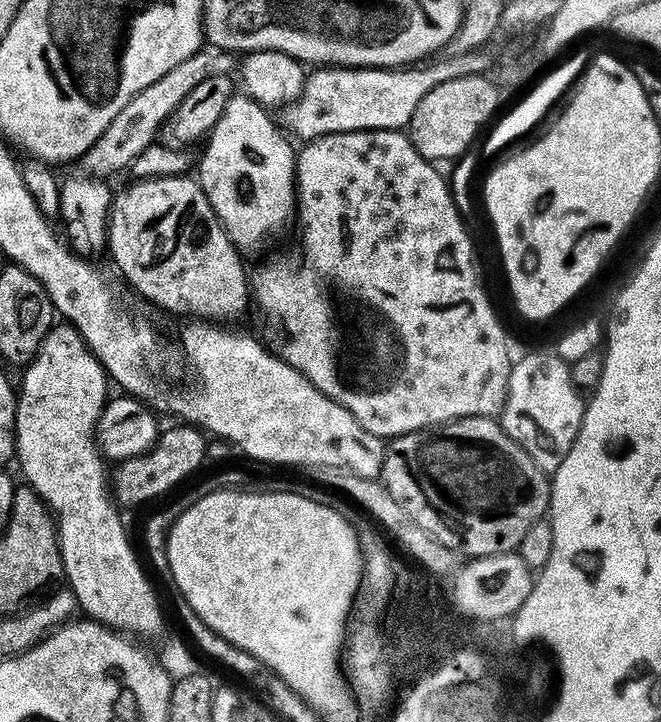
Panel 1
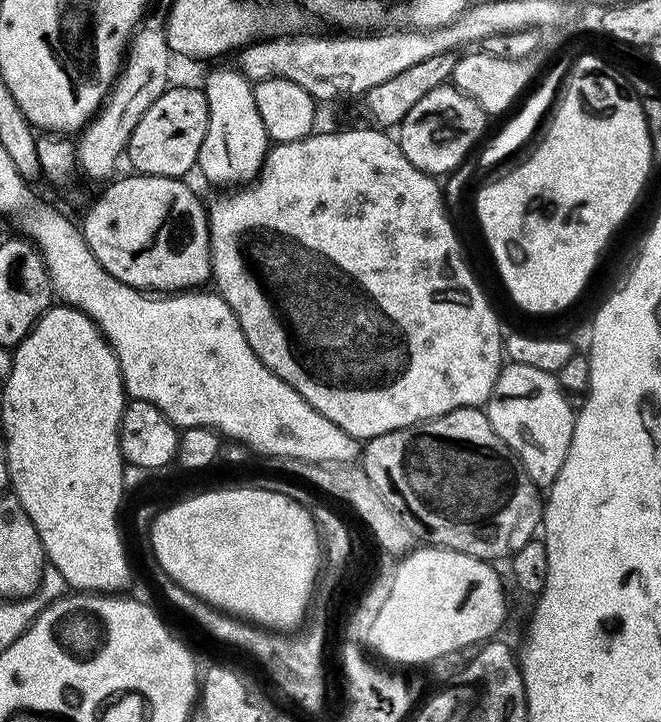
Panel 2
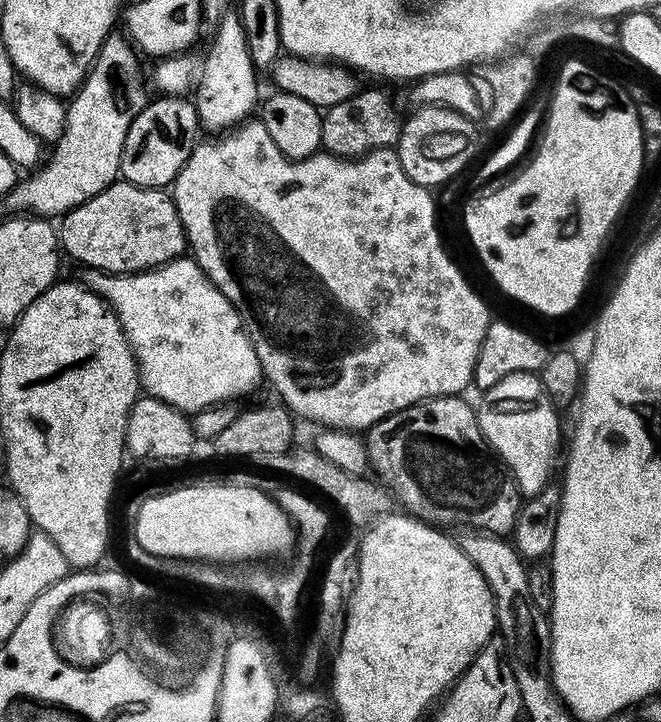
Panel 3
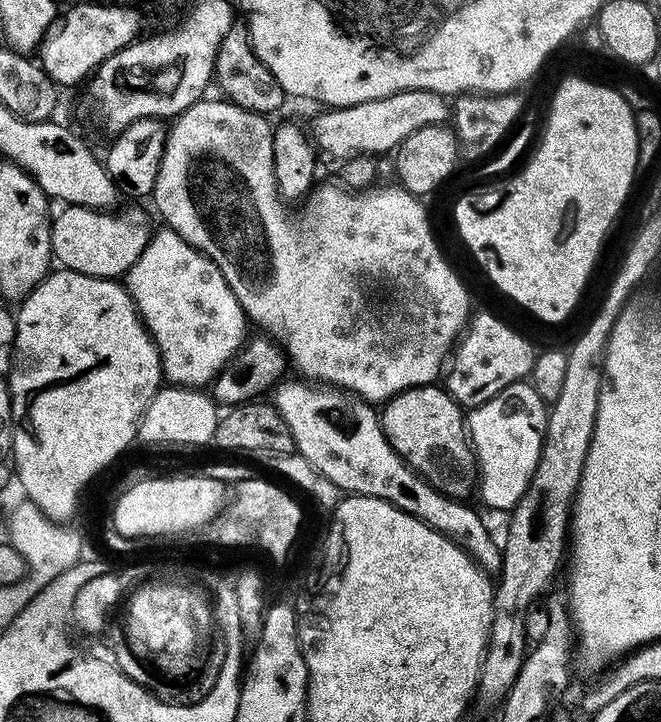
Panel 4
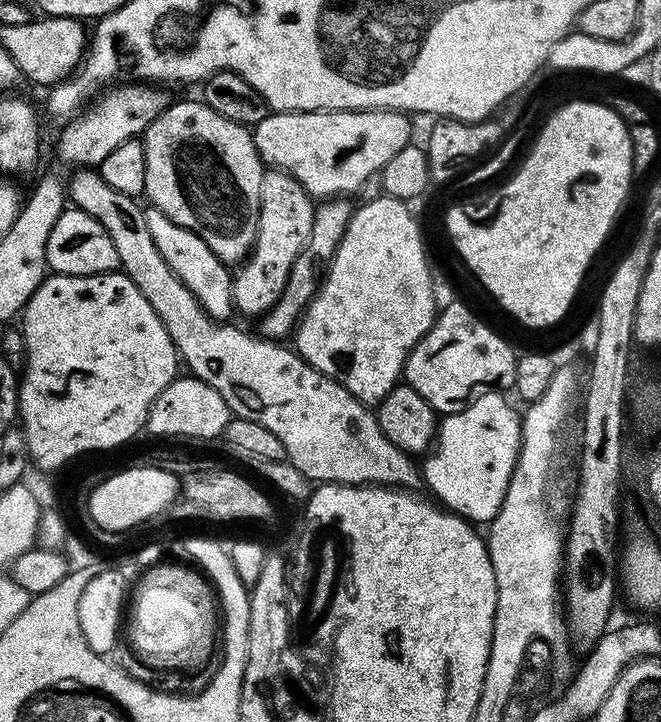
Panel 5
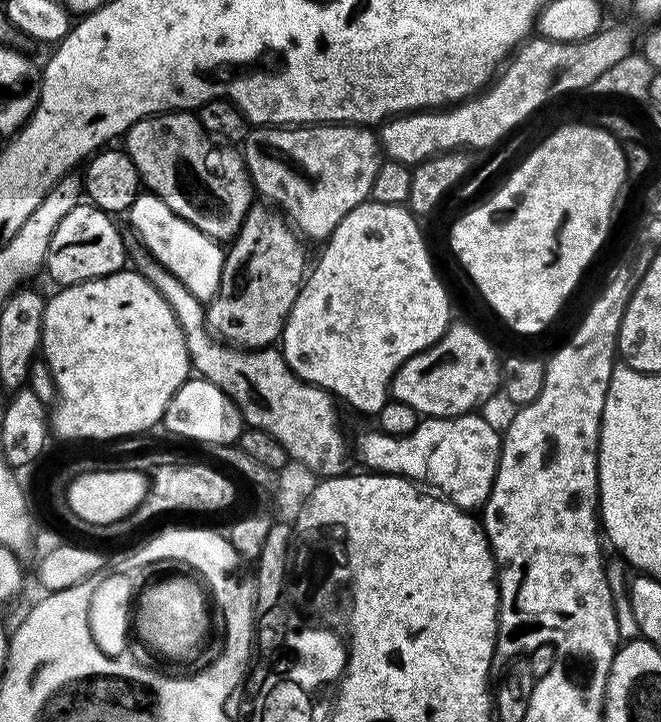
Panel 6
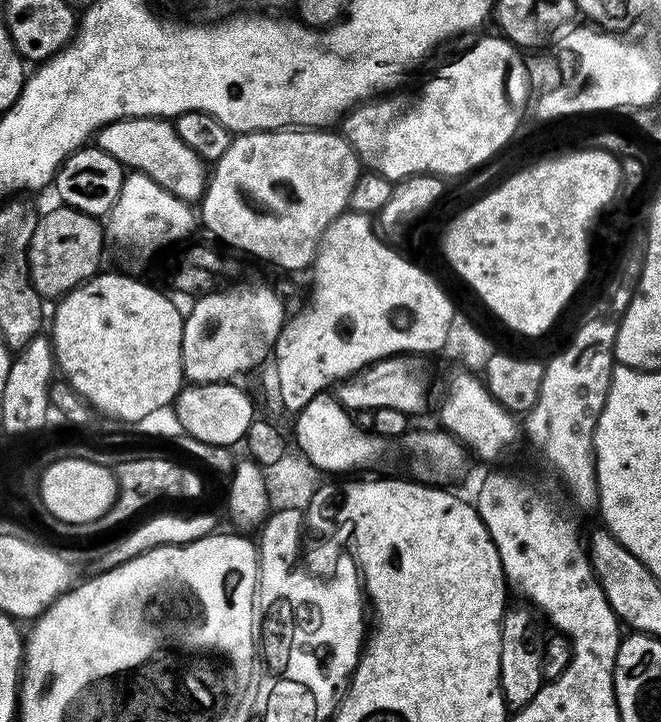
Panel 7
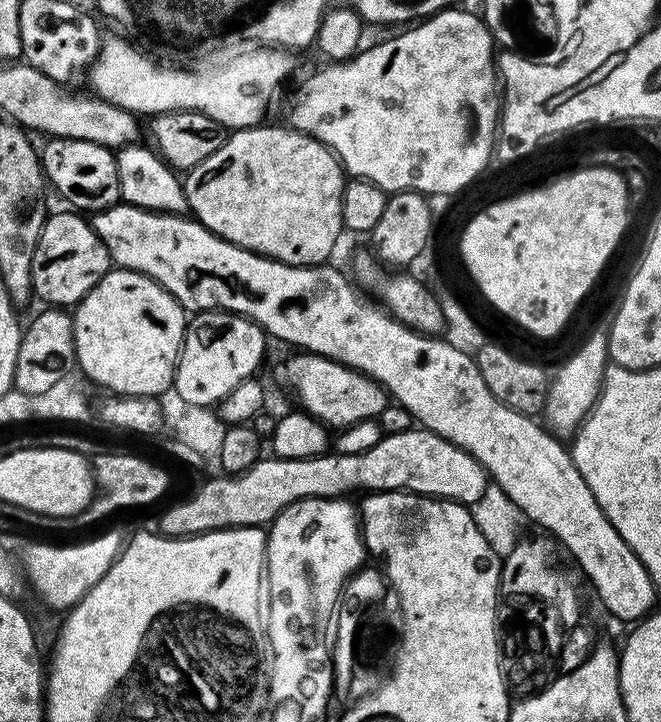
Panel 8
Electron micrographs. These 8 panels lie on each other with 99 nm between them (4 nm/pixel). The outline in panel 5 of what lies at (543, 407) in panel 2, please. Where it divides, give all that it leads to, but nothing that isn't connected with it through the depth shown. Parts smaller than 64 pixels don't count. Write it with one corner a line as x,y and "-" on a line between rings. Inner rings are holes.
496,390
484,391
466,410
444,416
434,437
436,453
425,455
424,464
422,460
422,480
426,488
428,484
445,509
476,526
487,525
498,514
520,453
522,416
508,405
507,398

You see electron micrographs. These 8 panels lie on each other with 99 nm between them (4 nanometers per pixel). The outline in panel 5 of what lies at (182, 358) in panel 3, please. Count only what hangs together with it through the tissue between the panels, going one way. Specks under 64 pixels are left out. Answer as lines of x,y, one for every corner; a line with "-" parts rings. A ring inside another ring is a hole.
149,207
145,211
144,217
150,226
154,246
158,248
162,258
170,266
170,270
196,296
196,300
213,320
227,321
231,317
228,315
233,315
234,312
232,302
233,273
230,271
229,265
218,259
214,250
210,250
210,246
206,246
206,242
202,242
202,238
198,238
198,234
178,226
170,218
166,218
166,214
162,214
157,208

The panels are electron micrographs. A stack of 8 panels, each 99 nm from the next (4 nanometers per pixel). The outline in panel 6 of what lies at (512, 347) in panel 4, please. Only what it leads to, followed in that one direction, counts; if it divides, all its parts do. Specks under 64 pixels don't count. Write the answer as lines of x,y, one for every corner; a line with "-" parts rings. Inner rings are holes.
458,320
449,325
449,328
434,344
425,351
408,359
403,366
395,372
392,379
391,397
410,406
424,418
447,418
449,416
466,416
479,406
480,402
488,399
501,387
499,355
487,335
471,330
469,324

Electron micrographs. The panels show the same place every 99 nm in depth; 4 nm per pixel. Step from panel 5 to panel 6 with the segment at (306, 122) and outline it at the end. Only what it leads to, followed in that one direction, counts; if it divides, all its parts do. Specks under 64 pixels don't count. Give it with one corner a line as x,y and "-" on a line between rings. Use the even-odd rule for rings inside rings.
314,124
256,126
251,131
242,155
255,191
277,200
287,219
305,237
317,242
327,240
354,206
371,197
382,165
381,141
371,127

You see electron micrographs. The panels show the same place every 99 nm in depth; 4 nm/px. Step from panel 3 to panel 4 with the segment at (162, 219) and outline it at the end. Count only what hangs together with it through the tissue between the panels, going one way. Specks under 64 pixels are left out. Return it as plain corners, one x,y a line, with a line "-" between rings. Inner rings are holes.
64,206
61,209
51,221
52,254
55,263
70,272
100,276
104,280
123,277
128,268
138,262
142,250
152,239
153,225
148,225
147,218
136,208
121,216
95,208

